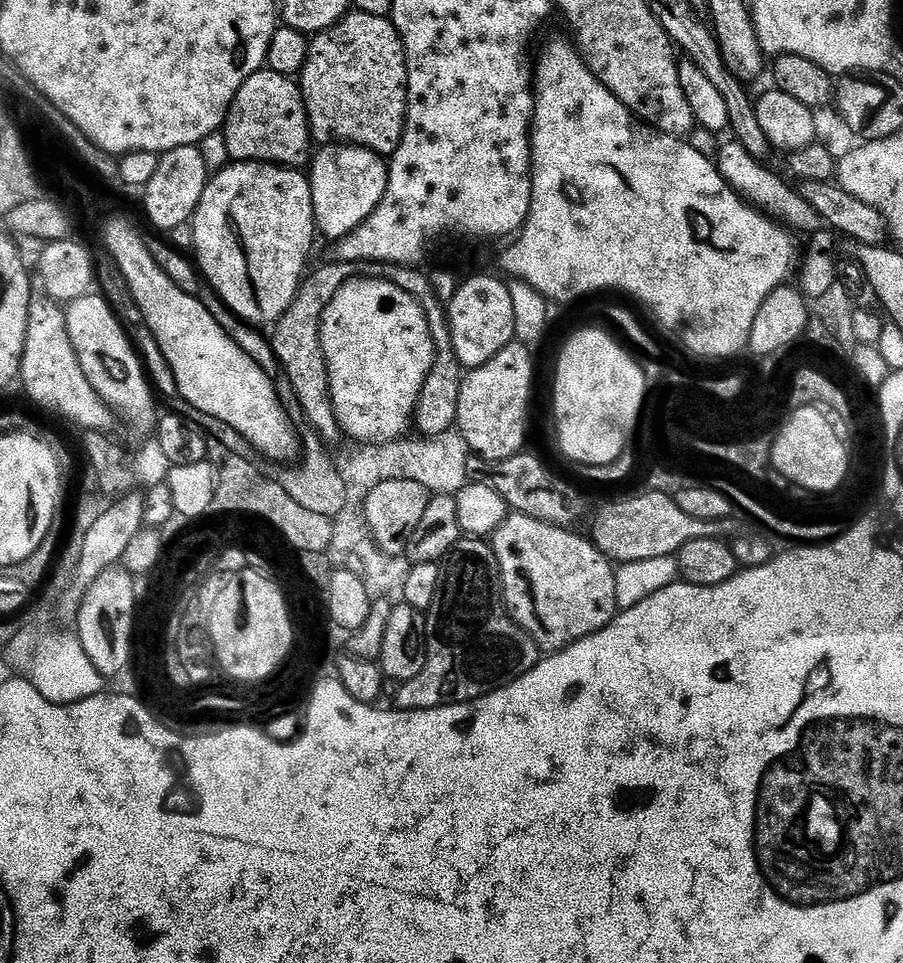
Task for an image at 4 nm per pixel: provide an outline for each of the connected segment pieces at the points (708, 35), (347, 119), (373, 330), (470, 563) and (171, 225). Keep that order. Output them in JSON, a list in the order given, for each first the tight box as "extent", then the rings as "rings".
[{"extent":[668,16,772,164],"rings":[[[691,16],[687,17],[683,27],[669,27],[668,39],[679,49],[681,47],[688,54],[687,59],[698,65],[699,69],[702,70],[702,74],[713,83],[714,88],[721,91],[726,101],[729,129],[730,132],[733,132],[731,135],[735,138],[735,141],[738,141],[752,158],[763,164],[767,163],[770,154],[772,155],[772,147],[764,133],[762,133],[762,128],[758,125],[753,101],[751,98],[749,100],[744,92],[743,83],[737,80],[725,66],[724,60],[721,58],[719,44],[716,42],[711,29],[707,25],[702,26],[696,17]]]},{"extent":[298,10,408,158],"rings":[[[353,10],[349,12],[346,18],[342,18],[342,22],[338,22],[330,30],[316,33],[315,36],[311,37],[308,45],[308,57],[304,63],[304,68],[300,71],[298,83],[300,92],[304,96],[308,126],[313,141],[321,140],[319,143],[324,146],[333,142],[355,144],[357,148],[368,148],[371,152],[375,152],[377,156],[385,158],[390,158],[398,150],[398,146],[402,142],[402,134],[404,133],[404,119],[408,113],[408,59],[404,53],[402,38],[398,34],[396,27],[392,25],[389,17],[375,16],[374,14]]]},{"extent":[320,278,436,446],"rings":[[[383,278],[345,279],[324,308],[324,316],[320,320],[320,349],[324,365],[328,368],[332,414],[345,437],[361,440],[359,443],[364,446],[388,444],[401,439],[407,433],[404,431],[413,427],[420,391],[436,360],[436,350],[427,314],[410,293]]]},{"extent":[422,538,542,708],"rings":[[[480,538],[461,539],[444,557],[434,602],[422,620],[422,640],[446,644],[452,650],[450,666],[442,682],[436,682],[440,684],[440,708],[460,704],[462,686],[486,686],[486,692],[492,692],[523,676],[542,659],[535,640],[523,632],[502,603],[491,547]]]},{"extent":[142,144,210,232],"rings":[[[195,144],[175,148],[163,153],[158,162],[158,168],[154,170],[154,176],[142,189],[144,196],[144,212],[148,215],[149,222],[158,230],[171,232],[182,224],[189,223],[196,212],[196,206],[204,187],[208,185],[210,171],[204,161],[201,149]]]}]

